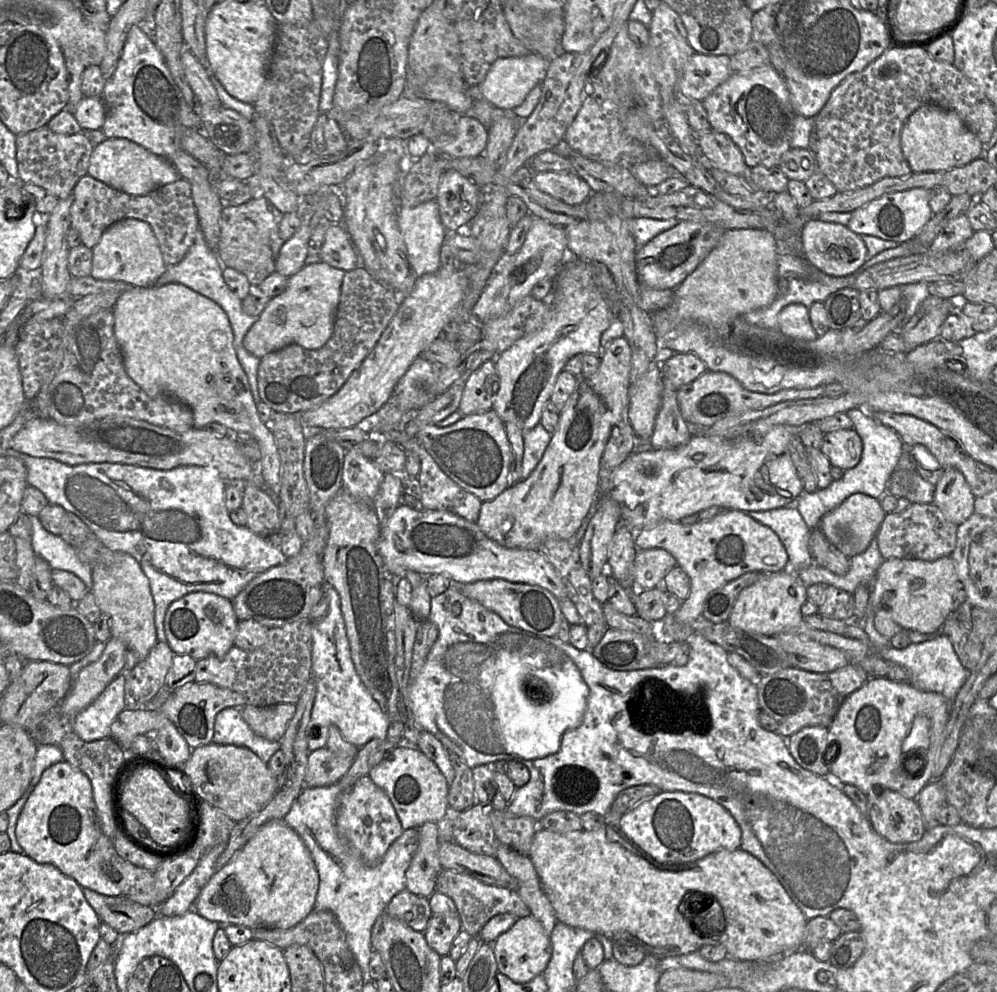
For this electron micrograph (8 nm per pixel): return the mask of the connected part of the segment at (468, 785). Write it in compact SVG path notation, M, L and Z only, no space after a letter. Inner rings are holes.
M449 751L455 778L449 785L448 802L450 809L462 812L477 803L472 768L454 751Z

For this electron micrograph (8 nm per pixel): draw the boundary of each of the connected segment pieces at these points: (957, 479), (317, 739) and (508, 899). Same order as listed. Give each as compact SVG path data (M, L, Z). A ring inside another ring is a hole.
M946 468L944 469L941 478L935 485L934 499L932 504L940 509L948 521L960 526L973 513L975 513L975 499L976 497L971 492L964 475L954 468Z
M326 585L330 604L326 616L313 621L312 678L316 683L316 696L307 727L309 751L327 744L330 725L338 726L343 738L358 747L373 739L387 739L390 720L372 697L358 675L351 657L350 643L341 609L341 599L332 585Z
M442 869L436 879L436 890L450 897L457 907L462 929L472 937L477 937L484 925L494 916L511 913L518 918L531 914L528 906L517 891L486 884L469 875L458 873L451 869Z

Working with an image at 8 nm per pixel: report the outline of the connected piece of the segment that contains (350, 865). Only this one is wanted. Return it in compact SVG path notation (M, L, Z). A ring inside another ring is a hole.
M339 782L322 787L304 787L283 821L290 826L303 840L309 850L319 875L319 887L313 910L332 912L344 930L347 944L354 954L362 972L366 974L370 961L371 931L378 916L386 912L391 899L406 889L406 871L419 844L419 829L405 829L389 847L384 857L375 864L367 864L352 848L350 843L339 833L336 826L336 811L344 789Z

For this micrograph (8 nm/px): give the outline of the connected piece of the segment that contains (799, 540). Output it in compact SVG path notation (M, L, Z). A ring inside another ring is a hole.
M794 506L766 511L741 511L771 528L783 544L789 559L788 569L798 573L813 561L809 551L810 529Z

